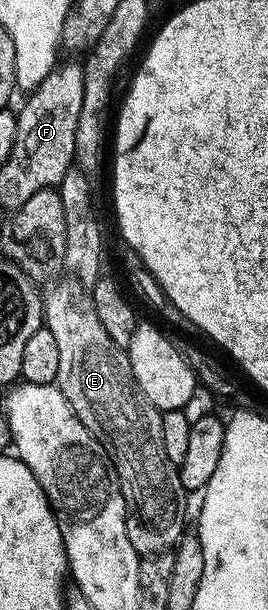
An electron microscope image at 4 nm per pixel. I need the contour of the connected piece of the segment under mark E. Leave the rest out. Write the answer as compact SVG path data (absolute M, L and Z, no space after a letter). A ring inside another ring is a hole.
M62 277L50 285L44 291L44 326L50 330L52 337L56 337L56 346L60 349L60 373L56 385L92 437L106 446L106 454L114 464L122 486L122 496L126 499L128 541L132 541L139 553L169 552L184 534L182 526L186 523L186 507L182 504L184 492L178 468L175 463L168 461L168 453L164 453L164 436L160 426L162 412L152 405L152 401L148 401L148 397L144 397L132 373L127 348L116 345L116 341L108 337L104 325L100 325L94 300L80 281L73 277Z

